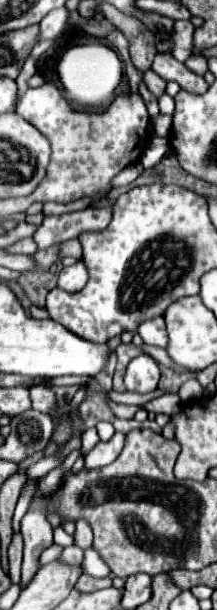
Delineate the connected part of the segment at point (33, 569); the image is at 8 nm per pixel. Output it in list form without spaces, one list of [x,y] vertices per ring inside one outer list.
[[[29,509],[25,513],[25,517],[21,519],[21,535],[25,541],[21,583],[25,587],[39,569],[39,563],[37,563],[39,555],[54,543],[53,529],[47,521],[43,509]]]

